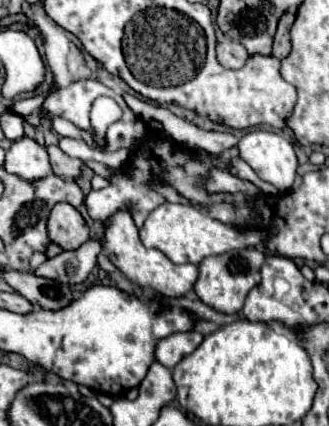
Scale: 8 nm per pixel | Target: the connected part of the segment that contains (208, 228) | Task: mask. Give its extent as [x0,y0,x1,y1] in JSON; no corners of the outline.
[140,204,266,264]

